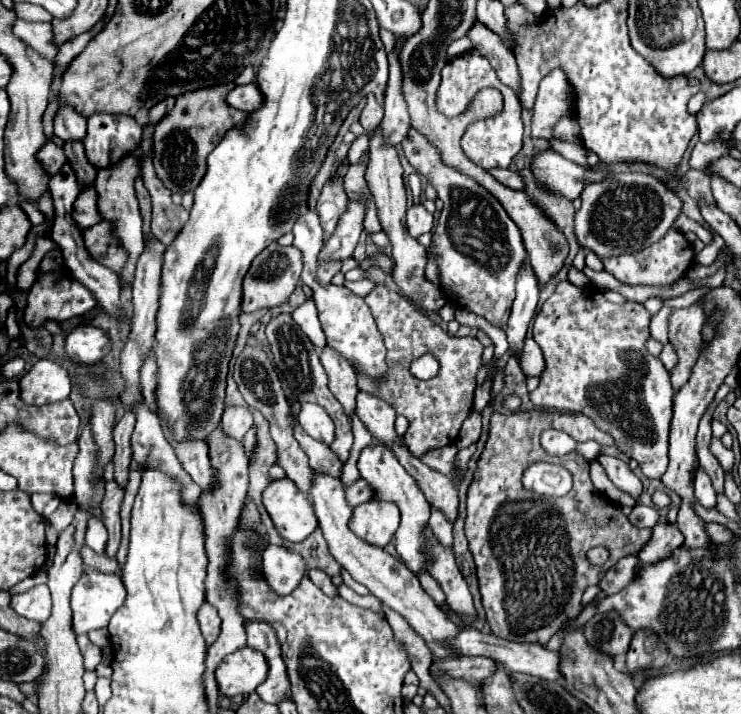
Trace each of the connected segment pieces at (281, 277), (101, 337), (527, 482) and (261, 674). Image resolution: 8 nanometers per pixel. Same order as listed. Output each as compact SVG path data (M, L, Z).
M273 243L267 249L263 249L255 257L255 261L251 263L251 269L247 271L247 277L243 279L241 311L251 313L257 309L273 309L273 307L279 307L281 303L285 303L299 283L301 269L303 269L303 257L299 253L299 249L295 249L293 245L281 247L279 243Z
M79 325L65 337L65 351L75 363L97 363L111 353L111 339L103 329Z
M535 463L525 471L523 485L543 497L563 497L571 489L571 473L561 465Z
M243 647L227 655L215 669L219 693L227 697L253 693L257 685L265 681L265 677L267 677L267 661L263 653L253 651L251 647Z

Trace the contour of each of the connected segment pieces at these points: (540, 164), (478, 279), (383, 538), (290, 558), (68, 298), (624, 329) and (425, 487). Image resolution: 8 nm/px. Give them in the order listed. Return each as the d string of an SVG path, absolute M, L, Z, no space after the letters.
M545 149L545 151L535 153L529 169L535 177L537 187L549 191L551 195L571 199L571 201L581 195L583 185L587 181L601 181L609 175L607 171L601 171L601 169L585 171L583 167L575 165L573 161L563 159L553 149Z
M409 131L403 141L403 153L445 203L429 247L441 269L443 291L453 303L485 317L489 323L497 327L505 325L515 299L515 275L527 257L517 225L509 219L503 205L487 189L477 185L475 179L445 165L439 157L439 149L435 149L419 131Z
M369 501L357 505L351 529L371 545L385 547L399 527L399 507L387 501Z
M269 545L263 553L263 571L269 587L279 595L287 595L303 579L307 561L303 561L299 553L293 553L285 547Z
M47 273L47 275L39 275L33 289L29 291L23 321L29 327L41 327L47 321L67 321L73 315L85 315L93 307L95 307L95 297L91 295L91 291L79 285L79 281L75 281L71 275L57 279L53 273Z
M559 281L553 295L543 303L533 323L533 337L541 345L545 357L545 369L541 373L539 387L531 393L531 401L543 409L583 413L593 423L607 431L619 451L635 459L641 471L659 479L667 471L667 447L669 447L669 425L673 413L673 389L669 371L661 359L651 355L645 347L649 335L651 315L637 301L625 301L623 305L609 303L603 293L593 287L577 287L571 281Z
M393 443L391 449L393 449L395 457L399 459L399 463L407 469L407 473L417 481L417 485L425 493L429 505L439 507L449 517L449 521L455 521L459 501L457 501L457 489L455 489L455 483L451 481L451 477L431 469L429 465L425 465L417 457L413 457L403 443Z

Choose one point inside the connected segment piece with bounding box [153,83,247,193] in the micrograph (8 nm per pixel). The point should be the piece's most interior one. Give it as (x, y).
(182, 141)

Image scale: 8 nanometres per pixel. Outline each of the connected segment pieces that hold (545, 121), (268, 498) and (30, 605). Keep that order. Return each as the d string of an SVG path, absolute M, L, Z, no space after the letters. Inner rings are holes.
M559 69L549 73L539 87L539 95L533 107L533 119L531 119L531 135L551 139L553 127L559 123L561 117L569 113L569 83Z
M287 477L271 481L263 493L263 503L285 541L303 541L317 529L309 497Z
M37 585L21 595L11 597L11 609L27 619L35 619L41 623L47 621L47 617L51 615L51 595L47 585Z

